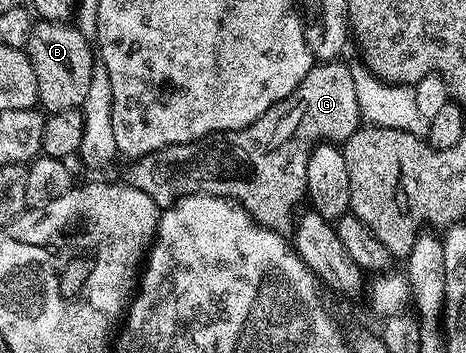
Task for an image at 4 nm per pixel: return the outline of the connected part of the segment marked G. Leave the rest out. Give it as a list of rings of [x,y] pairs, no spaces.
[[[344,62],[317,63],[307,78],[292,91],[289,99],[273,106],[248,128],[216,134],[194,144],[175,144],[131,161],[127,165],[127,184],[150,194],[157,206],[175,204],[183,196],[221,196],[241,204],[244,211],[250,213],[264,227],[281,234],[291,233],[294,217],[301,207],[299,204],[305,203],[308,194],[306,166],[310,154],[317,144],[349,140],[362,126],[358,94],[354,90],[353,69],[350,70],[340,63]]]

